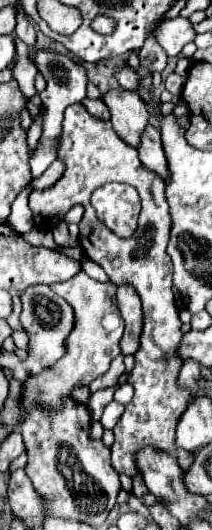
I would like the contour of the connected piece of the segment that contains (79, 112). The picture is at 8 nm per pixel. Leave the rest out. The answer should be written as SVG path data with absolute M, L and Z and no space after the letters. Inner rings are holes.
M80 103L70 105L64 113L58 159L66 163L64 175L56 181L56 185L44 191L32 191L28 197L28 205L34 213L34 227L40 229L42 223L44 227L52 229L74 205L84 205L86 211L80 223L80 245L84 253L108 273L108 279L114 285L132 283L144 307L144 331L140 337L140 349L134 355L134 369L128 373L128 383L134 387L134 397L114 427L116 441L112 447L112 467L118 473L126 473L130 477L136 475L138 471L134 465L134 453L146 445L152 445L178 455L180 469L188 471L194 457L174 445L176 423L190 399L188 393L176 385L176 375L180 373L176 347L182 333L172 293L172 261L166 255L172 219L164 195L164 181L140 163L136 149L128 147L112 131L110 121L88 115ZM110 181L122 181L136 187L142 199L142 219L138 231L128 239L122 239L108 227L100 225L96 211L90 205L92 191Z

